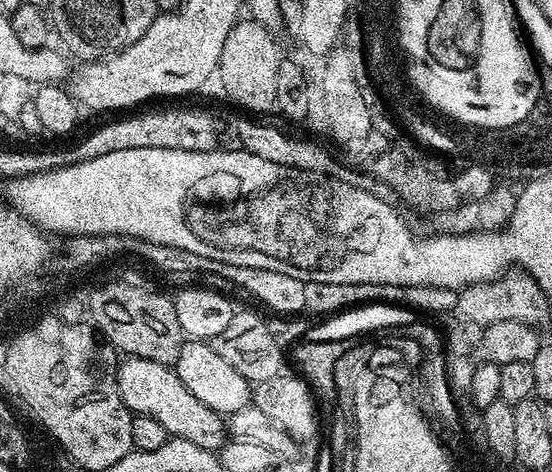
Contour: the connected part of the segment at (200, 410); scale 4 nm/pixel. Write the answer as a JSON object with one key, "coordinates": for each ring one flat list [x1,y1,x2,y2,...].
{"coordinates":[[123,358,118,369,118,393,134,415,156,416,164,425,167,436,187,439,200,445,200,449,215,453,228,442,223,416,208,409,204,401,192,397,173,366,147,359]]}

